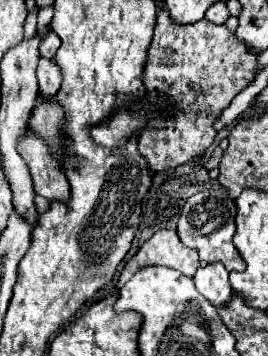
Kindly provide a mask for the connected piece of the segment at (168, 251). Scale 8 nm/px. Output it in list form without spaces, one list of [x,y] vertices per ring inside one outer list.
[[[157,230],[141,248],[139,252],[123,266],[117,286],[123,286],[139,268],[149,264],[163,264],[169,268],[179,270],[185,276],[193,276],[197,272],[199,256],[193,248],[187,248],[175,230]]]

